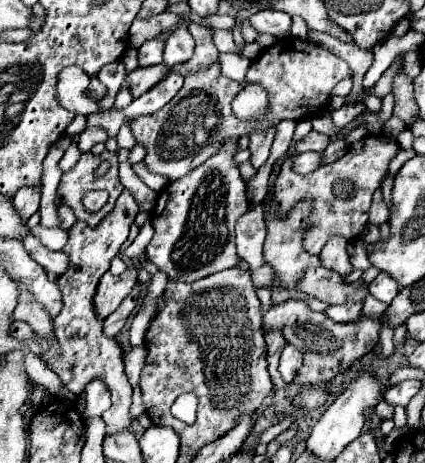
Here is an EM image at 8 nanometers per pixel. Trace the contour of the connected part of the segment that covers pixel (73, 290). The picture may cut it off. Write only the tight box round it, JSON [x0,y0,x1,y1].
[49,189,139,433]

